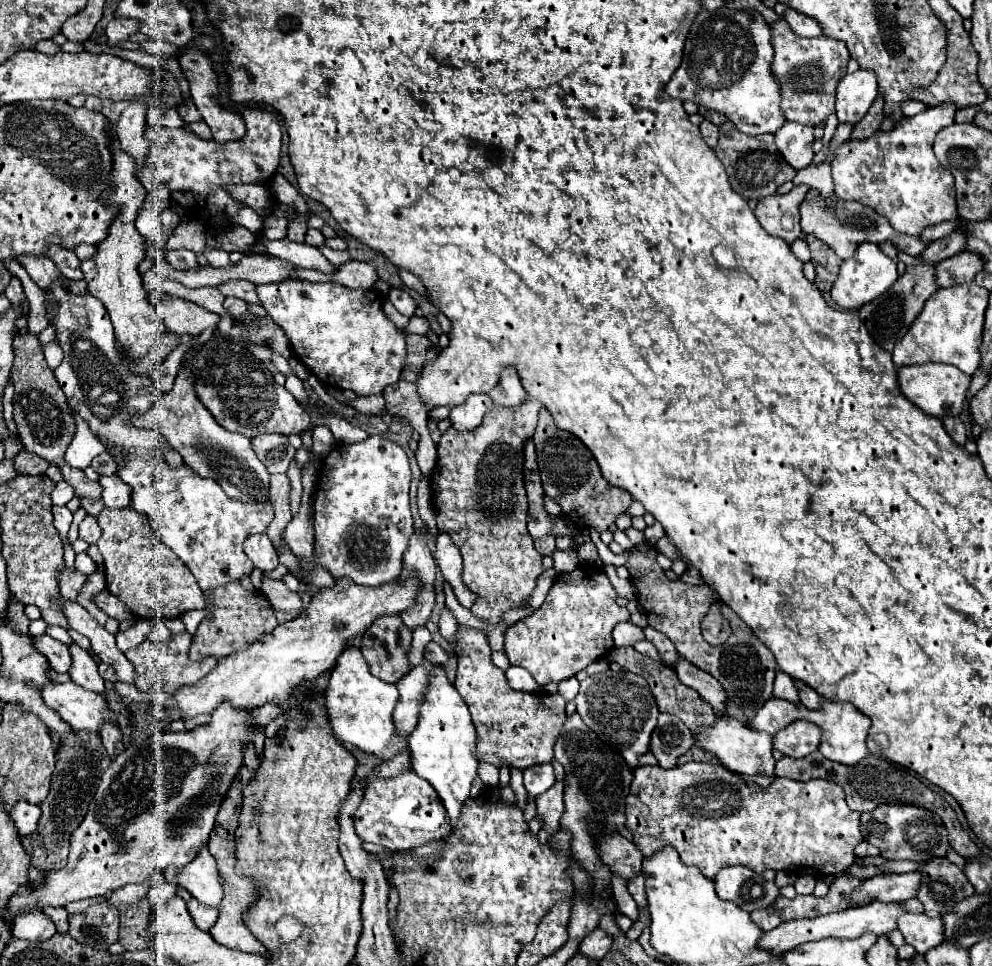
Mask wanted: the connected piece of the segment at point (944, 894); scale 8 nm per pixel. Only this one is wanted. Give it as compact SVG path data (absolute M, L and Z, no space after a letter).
M947 858L927 860L921 874L923 884L917 892L917 898L923 902L925 914L931 918L945 916L955 908L959 900L975 892L963 870L951 864Z

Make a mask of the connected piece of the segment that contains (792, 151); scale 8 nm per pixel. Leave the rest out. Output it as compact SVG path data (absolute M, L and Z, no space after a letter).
M785 122L775 132L777 150L787 160L787 164L791 164L795 170L803 170L811 164L813 142L815 142L813 128L797 124L797 122Z

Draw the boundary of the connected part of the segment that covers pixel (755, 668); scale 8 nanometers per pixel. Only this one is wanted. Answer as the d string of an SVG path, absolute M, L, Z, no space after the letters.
M641 544L629 550L629 562L625 564L631 574L631 582L637 588L637 602L645 610L649 624L657 628L659 632L663 632L667 638L671 638L677 652L685 660L705 670L707 674L711 674L723 684L727 692L727 708L723 716L735 716L739 718L739 722L749 726L757 710L771 698L773 680L777 672L775 656L751 632L747 624L743 624L743 638L737 630L737 644L723 644L723 646L707 644L701 636L701 622L713 602L713 590L705 584L689 586L681 580L675 580L675 582L667 580L655 558L657 558L657 550L651 544Z

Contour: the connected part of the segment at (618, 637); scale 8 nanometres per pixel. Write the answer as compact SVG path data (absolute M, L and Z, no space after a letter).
M623 622L623 624L617 624L615 630L613 630L613 640L615 640L615 646L633 646L635 642L643 640L645 634L639 626L635 626L633 622Z

